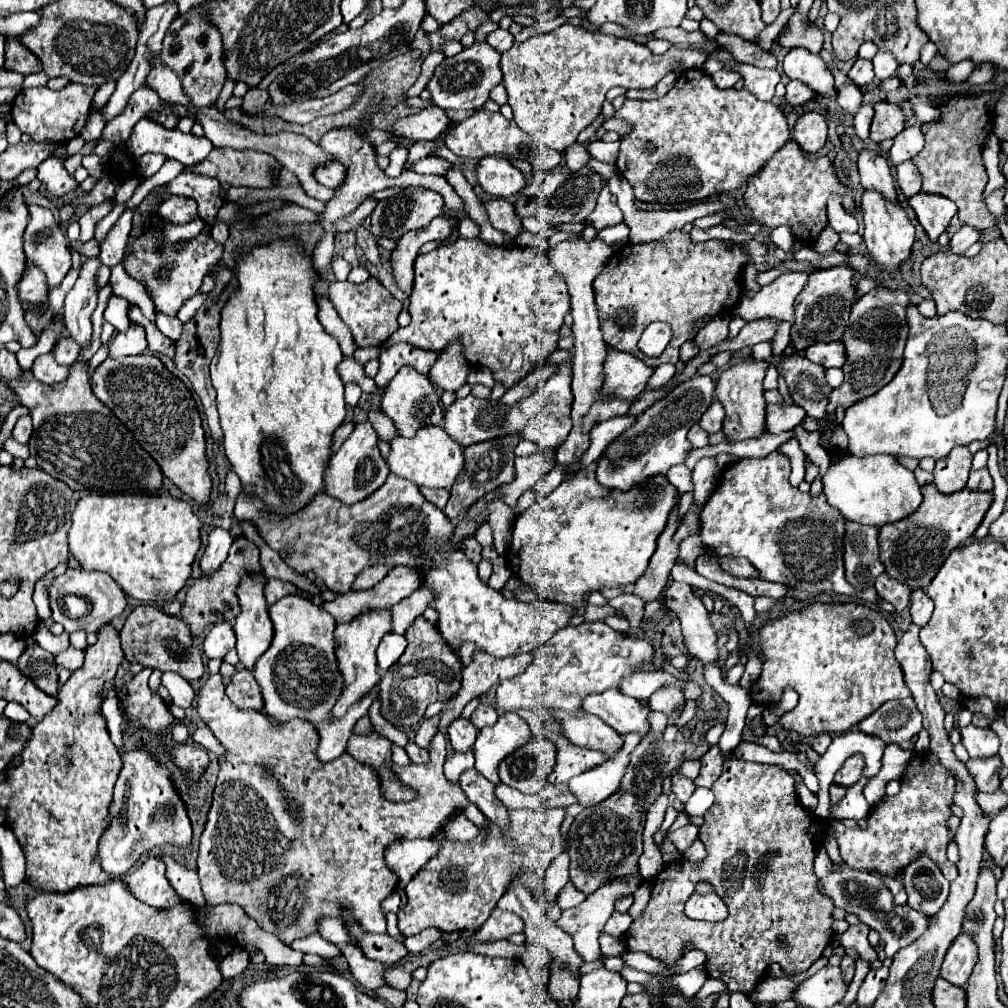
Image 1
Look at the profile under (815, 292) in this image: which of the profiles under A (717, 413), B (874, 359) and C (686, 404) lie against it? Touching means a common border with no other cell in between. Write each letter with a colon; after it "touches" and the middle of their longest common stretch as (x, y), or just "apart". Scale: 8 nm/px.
A: apart
B: touches (848, 319)
C: apart

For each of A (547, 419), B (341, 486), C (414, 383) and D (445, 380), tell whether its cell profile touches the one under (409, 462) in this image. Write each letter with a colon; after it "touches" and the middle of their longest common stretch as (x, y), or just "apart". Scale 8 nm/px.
A: touches (451, 436)
B: touches (387, 465)
C: touches (419, 429)
D: apart

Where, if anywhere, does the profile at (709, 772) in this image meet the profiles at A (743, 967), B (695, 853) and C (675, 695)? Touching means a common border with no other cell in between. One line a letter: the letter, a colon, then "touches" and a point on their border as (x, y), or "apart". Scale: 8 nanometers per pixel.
A: touches (720, 773)
B: apart
C: apart

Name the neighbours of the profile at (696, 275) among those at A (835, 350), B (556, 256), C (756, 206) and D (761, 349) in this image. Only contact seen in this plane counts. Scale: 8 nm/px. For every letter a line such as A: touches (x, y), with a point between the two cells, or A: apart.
A: apart
B: touches (595, 301)
C: apart
D: apart

